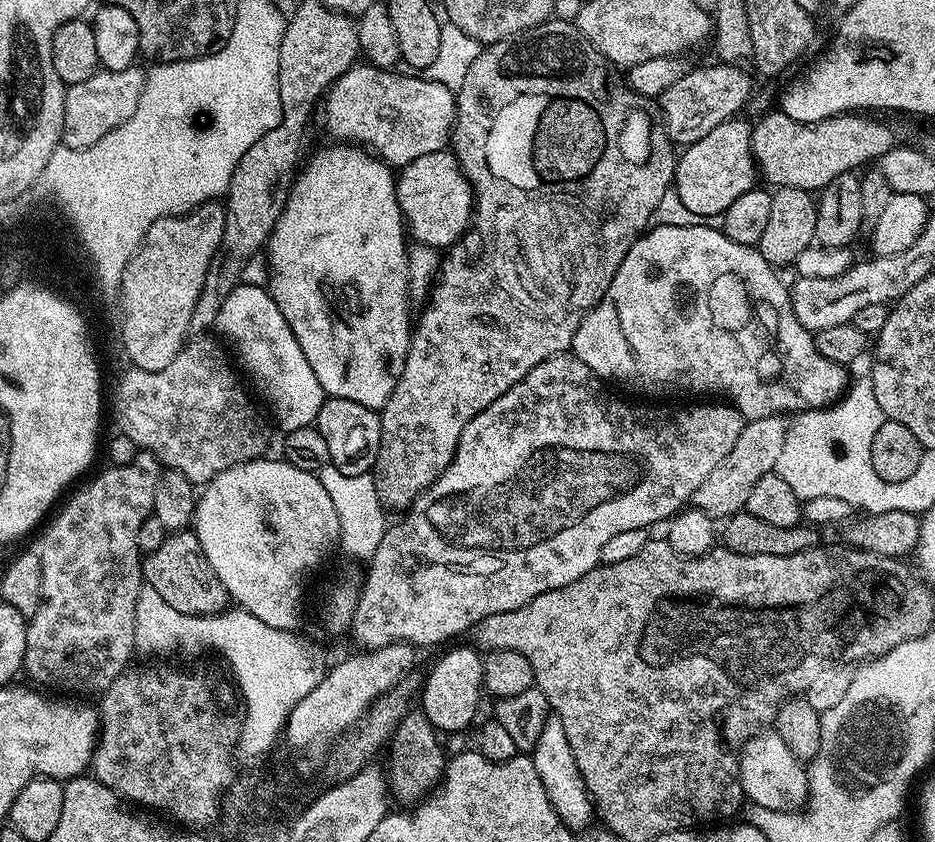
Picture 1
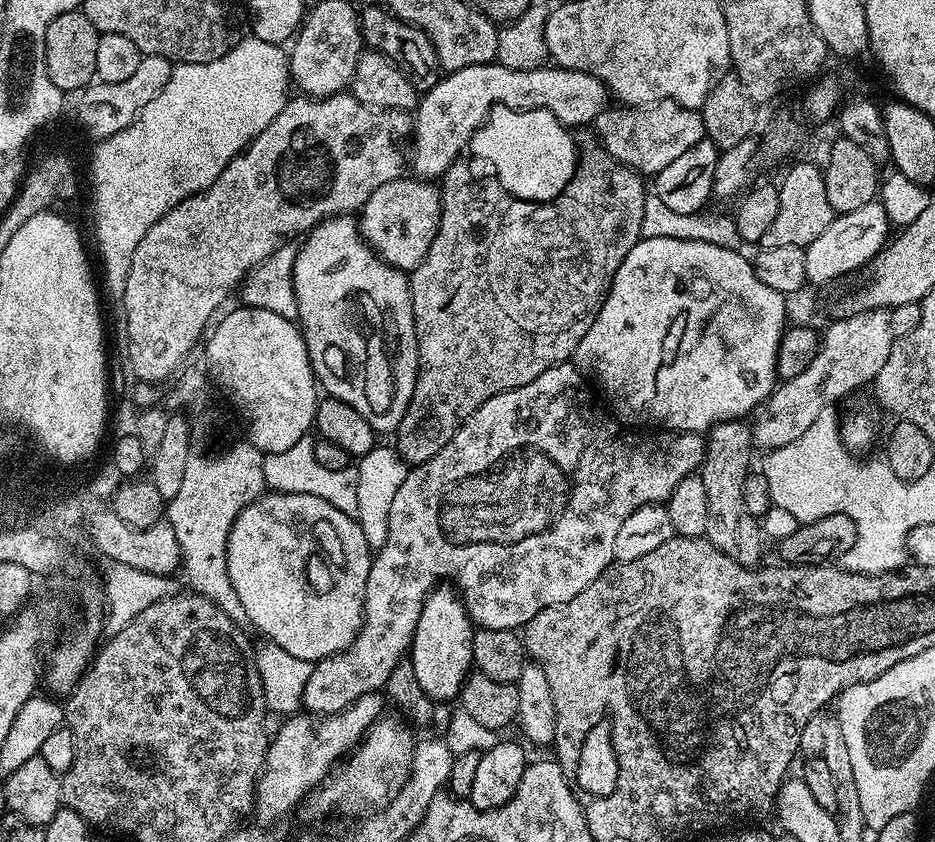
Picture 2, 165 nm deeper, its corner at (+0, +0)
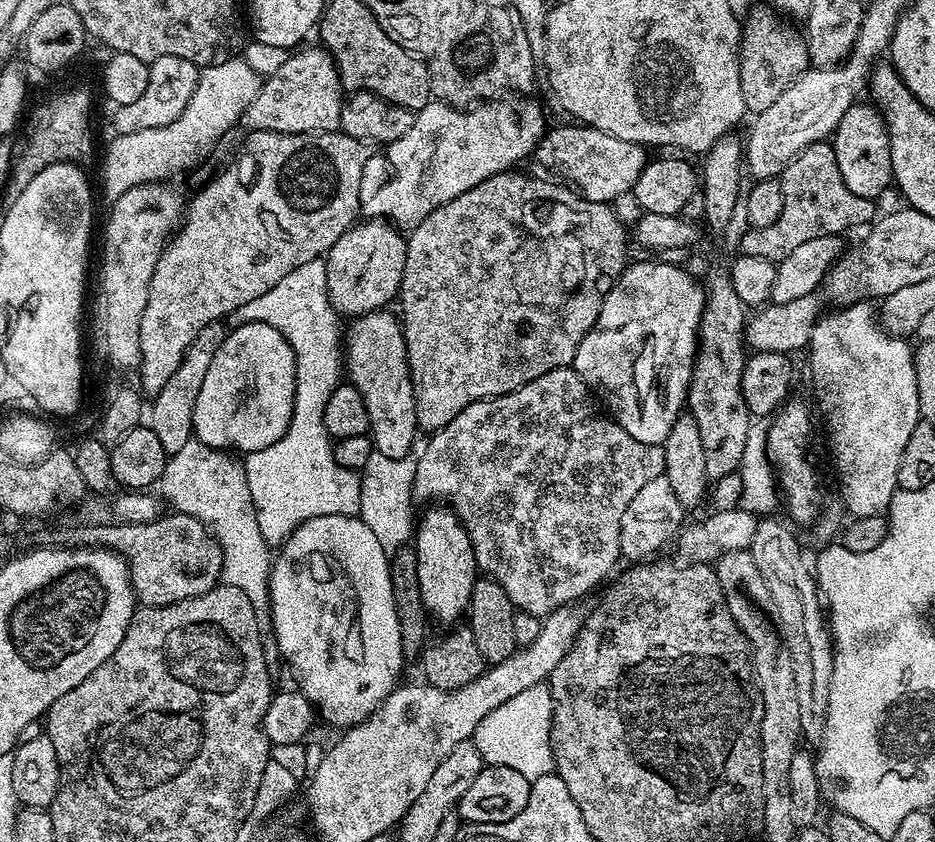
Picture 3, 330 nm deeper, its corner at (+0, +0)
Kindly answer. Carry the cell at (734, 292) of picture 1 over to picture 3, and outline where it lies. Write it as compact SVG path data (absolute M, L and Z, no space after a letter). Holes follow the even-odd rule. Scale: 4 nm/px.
M664 258L656 259L660 260L640 260L637 264L632 262L625 267L623 274L616 279L616 285L606 294L606 298L602 302L602 310L598 314L594 326L586 334L586 338L582 338L582 342L578 346L578 354L574 354L570 366L587 382L593 393L603 401L612 419L622 426L622 430L626 430L626 434L630 434L630 438L638 438L638 442L646 442L647 444L663 445L664 439L670 434L674 422L685 411L688 402L688 387L690 386L692 368L695 366L697 355L698 333L704 308L705 289L699 283L696 285L695 278L686 269L680 268L684 266L676 262L667 264L664 261L667 259Z

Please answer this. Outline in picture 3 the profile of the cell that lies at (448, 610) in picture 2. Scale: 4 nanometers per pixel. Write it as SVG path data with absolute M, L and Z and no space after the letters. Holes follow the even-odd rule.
M434 506L424 517L419 517L414 528L414 547L418 558L418 582L422 586L422 602L428 611L429 617L440 624L455 625L456 619L463 617L468 611L468 599L474 590L478 579L478 569L474 558L474 546L468 537L468 531L464 529L456 513L446 506Z

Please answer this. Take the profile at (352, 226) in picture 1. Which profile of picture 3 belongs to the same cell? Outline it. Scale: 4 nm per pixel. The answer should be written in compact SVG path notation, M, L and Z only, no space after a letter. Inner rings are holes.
M377 310L355 317L351 321L352 333L346 336L346 376L362 393L366 410L372 413L370 429L387 420L396 420L400 412L416 412L416 395L412 389L404 330L401 321L390 313L388 310ZM376 372L380 372L380 388L384 391L381 400L376 400Z

